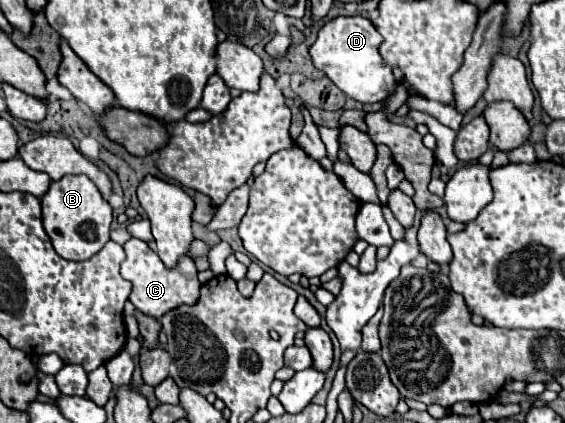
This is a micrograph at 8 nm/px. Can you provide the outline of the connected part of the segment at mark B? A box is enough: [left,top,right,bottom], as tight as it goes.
[40,175,112,261]

